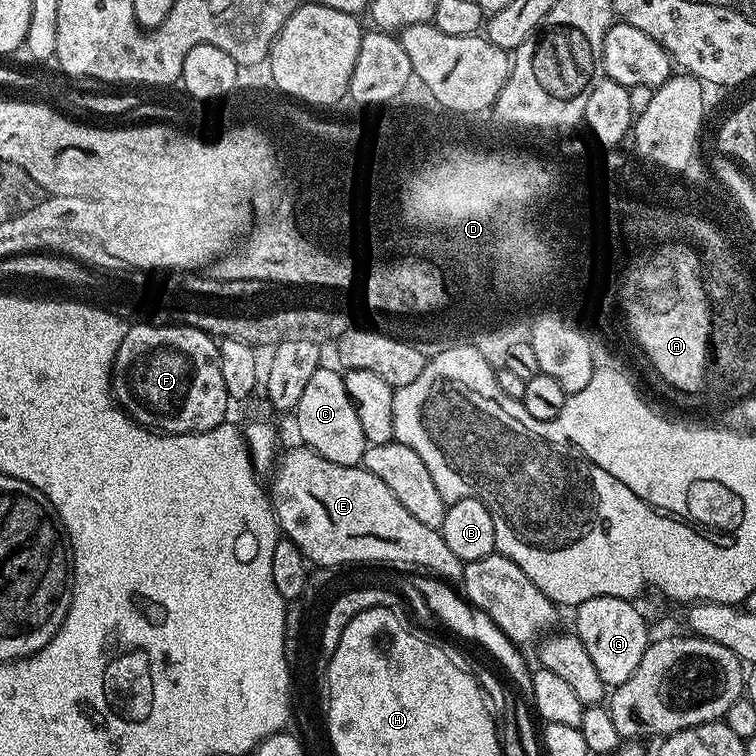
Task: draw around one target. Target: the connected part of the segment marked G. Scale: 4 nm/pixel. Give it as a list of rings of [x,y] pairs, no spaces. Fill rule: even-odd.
[[[599,596],[575,605],[576,628],[574,635],[586,646],[586,654],[590,654],[598,678],[602,678],[605,686],[615,686],[626,682],[634,670],[638,670],[638,662],[642,662],[642,654],[646,654],[650,643],[650,624],[643,620],[642,614],[634,610],[631,600],[623,600],[617,596]]]

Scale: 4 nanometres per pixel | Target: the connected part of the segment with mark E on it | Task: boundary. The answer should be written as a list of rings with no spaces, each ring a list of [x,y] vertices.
[[[307,446],[299,447],[290,449],[285,456],[283,453],[277,459],[274,465],[274,471],[270,476],[270,479],[272,479],[270,499],[272,509],[276,515],[276,523],[279,531],[287,539],[292,540],[294,546],[298,546],[298,550],[302,550],[304,559],[308,561],[309,565],[336,570],[339,569],[339,564],[413,564],[416,570],[423,570],[425,573],[431,574],[433,577],[439,577],[443,581],[459,581],[464,564],[458,558],[458,554],[454,554],[454,550],[450,550],[450,546],[446,546],[442,534],[437,529],[431,528],[430,526],[422,526],[422,522],[418,522],[418,518],[414,518],[414,514],[410,514],[410,510],[406,510],[406,506],[402,506],[402,502],[398,502],[398,498],[394,498],[394,494],[390,494],[389,488],[381,480],[374,478],[374,474],[370,474],[363,466],[354,468],[350,466],[338,466],[334,462],[322,458],[317,452],[312,451]]]

